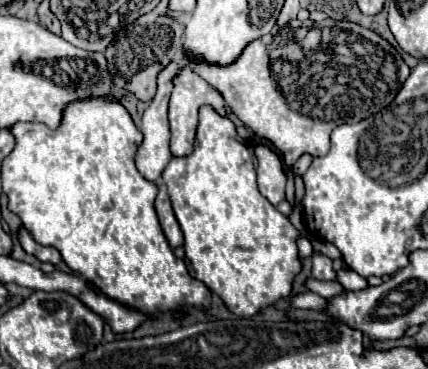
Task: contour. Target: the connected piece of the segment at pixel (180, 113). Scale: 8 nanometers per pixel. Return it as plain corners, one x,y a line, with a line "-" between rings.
184,68
176,78
174,78
174,92
170,98
170,110
168,110
168,118
170,118
170,130
172,130
172,140
170,140
170,152
172,156
190,156
194,150
194,138
196,138
196,128
198,128
198,110
200,106
212,106
214,112
218,112
220,116
226,114
226,102
220,96
220,92
216,88
212,88
204,78
200,78
196,72

